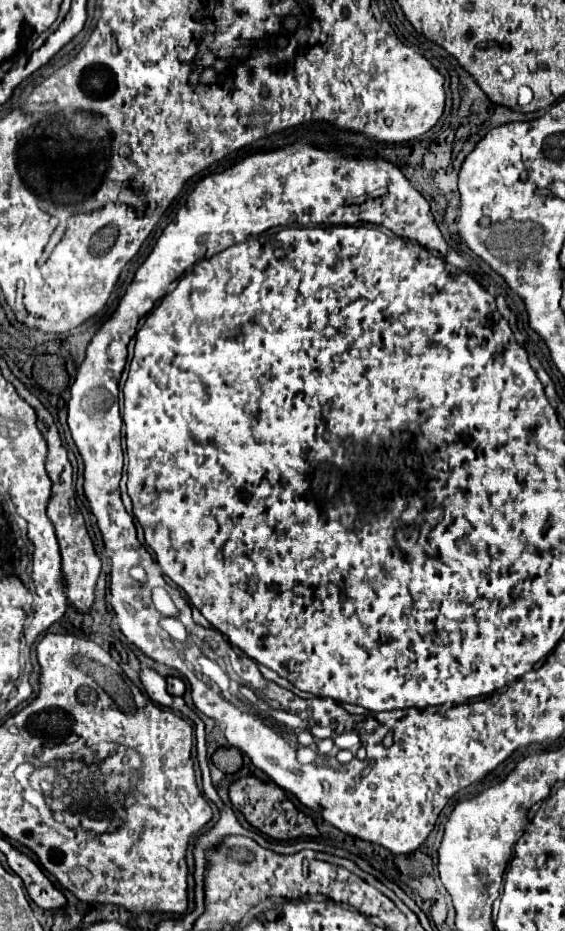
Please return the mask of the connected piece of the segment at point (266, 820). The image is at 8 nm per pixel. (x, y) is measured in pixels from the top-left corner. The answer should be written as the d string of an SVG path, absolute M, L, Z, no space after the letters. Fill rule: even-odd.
M241 778L231 784L229 798L231 798L233 806L245 816L245 820L251 826L255 826L257 830L261 830L263 834L267 834L275 840L293 840L293 838L301 838L301 836L319 834L315 828L315 822L309 816L305 816L303 812L299 812L297 806L289 798L285 798L285 792L273 782L261 782L257 778Z

